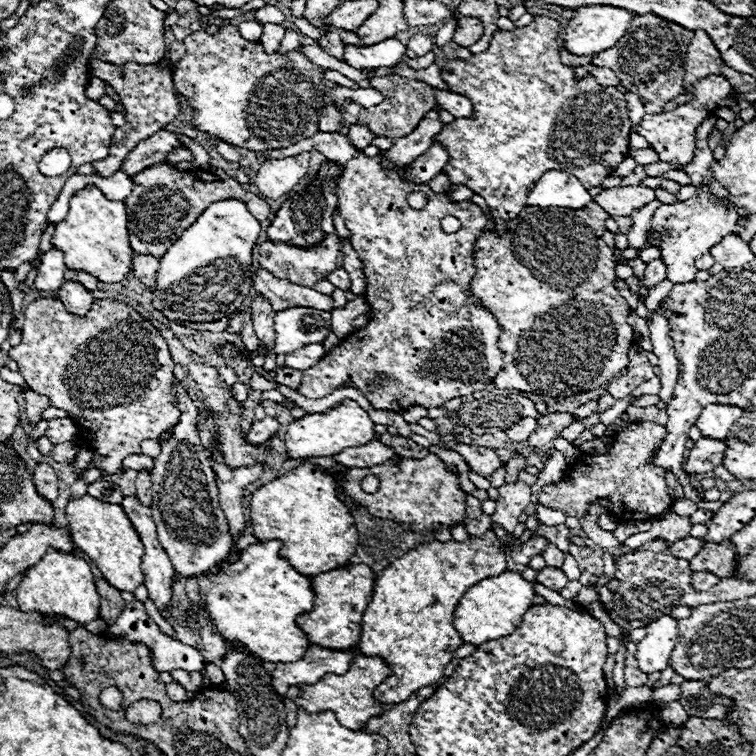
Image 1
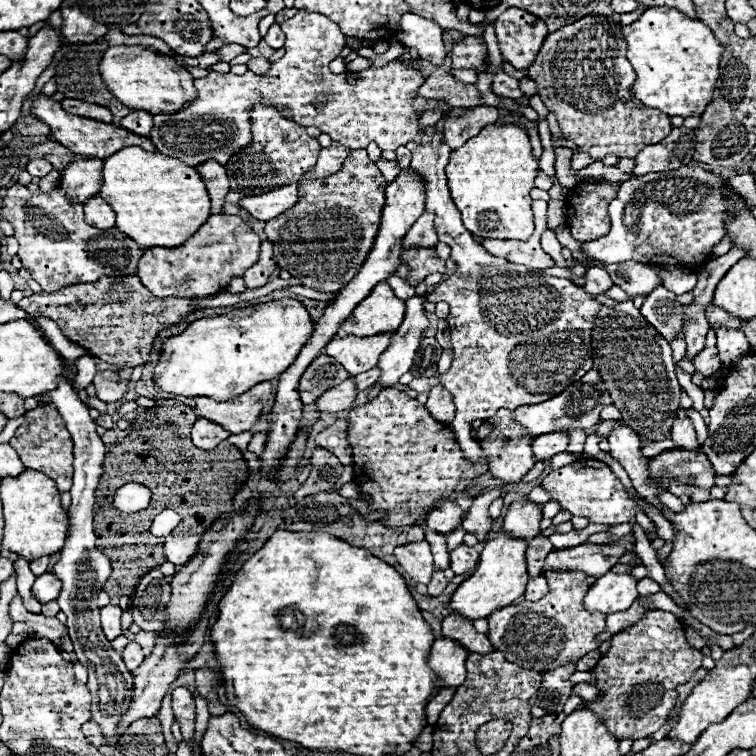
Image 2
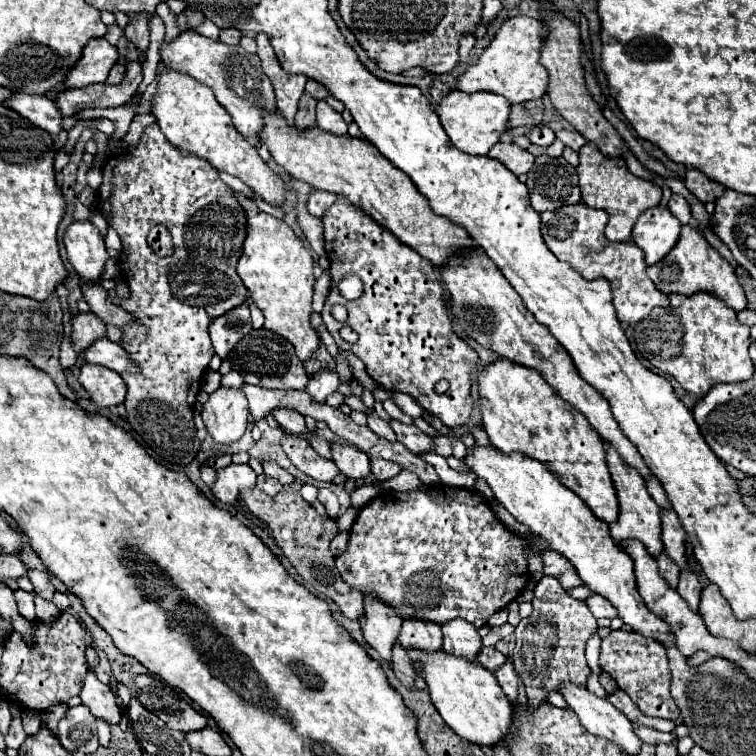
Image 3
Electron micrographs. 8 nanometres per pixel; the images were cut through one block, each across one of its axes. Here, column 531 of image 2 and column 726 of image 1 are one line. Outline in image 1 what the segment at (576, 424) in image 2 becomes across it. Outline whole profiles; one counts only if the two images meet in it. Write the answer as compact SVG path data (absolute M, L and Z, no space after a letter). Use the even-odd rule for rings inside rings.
M708 404L702 412L702 416L696 420L696 428L702 432L704 438L712 440L724 440L730 426L744 414L738 406L726 406L726 404Z

